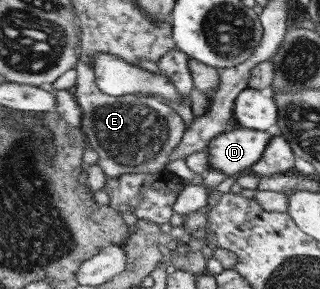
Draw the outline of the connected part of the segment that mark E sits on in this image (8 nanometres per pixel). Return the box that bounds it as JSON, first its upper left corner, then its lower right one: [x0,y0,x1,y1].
[73,59,187,177]

